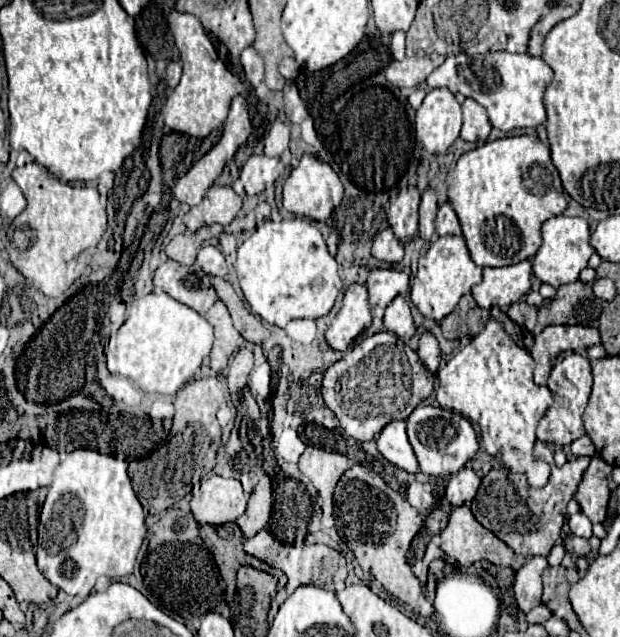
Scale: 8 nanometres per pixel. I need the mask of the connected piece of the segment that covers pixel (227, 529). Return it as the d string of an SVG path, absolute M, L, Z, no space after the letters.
M202 525L200 527L200 535L204 539L204 543L208 545L208 549L214 553L216 565L220 569L220 575L226 581L226 597L228 601L232 601L234 597L234 589L236 589L236 571L242 565L250 565L254 569L262 569L270 575L282 577L282 571L266 565L264 561L248 555L242 549L244 537L242 531L236 525L222 525L222 527L210 527L210 525Z

